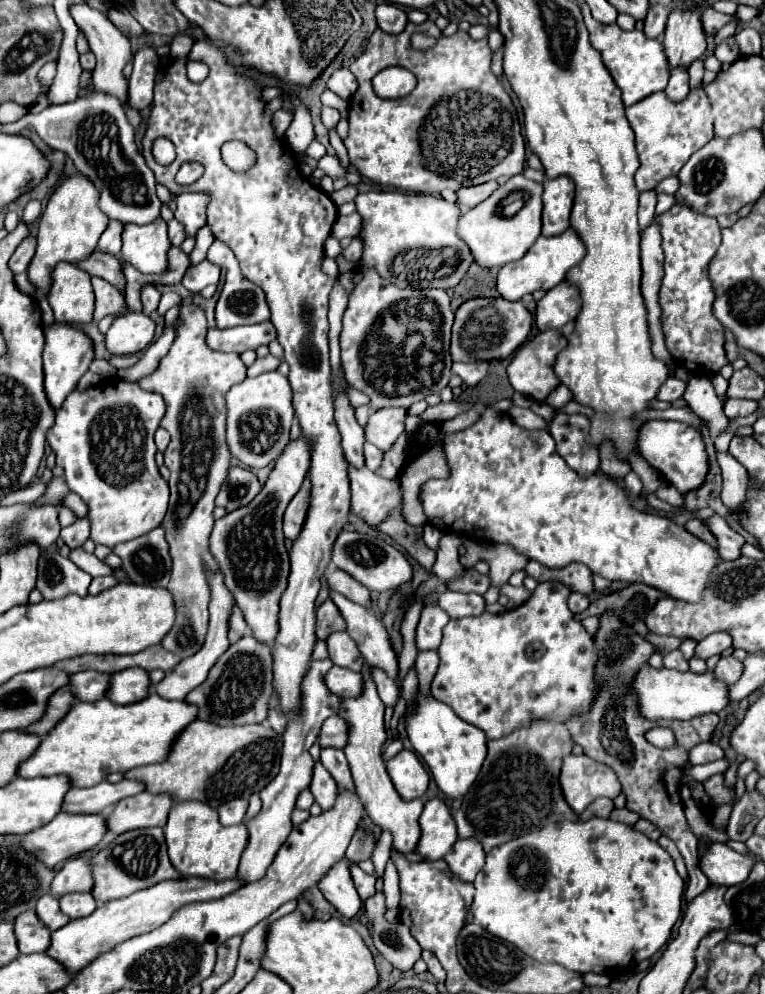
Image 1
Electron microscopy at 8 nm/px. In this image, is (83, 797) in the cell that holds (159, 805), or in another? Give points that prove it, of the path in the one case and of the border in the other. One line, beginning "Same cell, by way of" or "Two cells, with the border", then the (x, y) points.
Two cells, with the border (104, 815), (111, 811), (117, 802), (144, 791)

